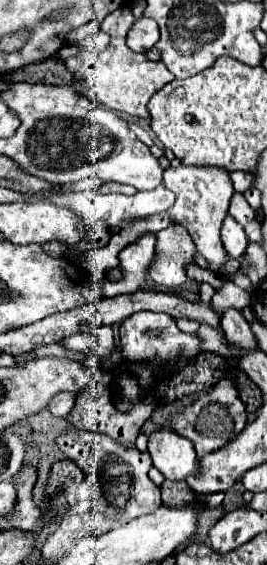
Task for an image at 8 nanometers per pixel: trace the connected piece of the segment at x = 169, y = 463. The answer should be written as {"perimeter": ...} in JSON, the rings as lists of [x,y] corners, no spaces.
{"perimeter":[[[155,430],[149,436],[149,454],[153,466],[165,480],[185,480],[197,472],[197,456],[193,444],[173,430]]]}

